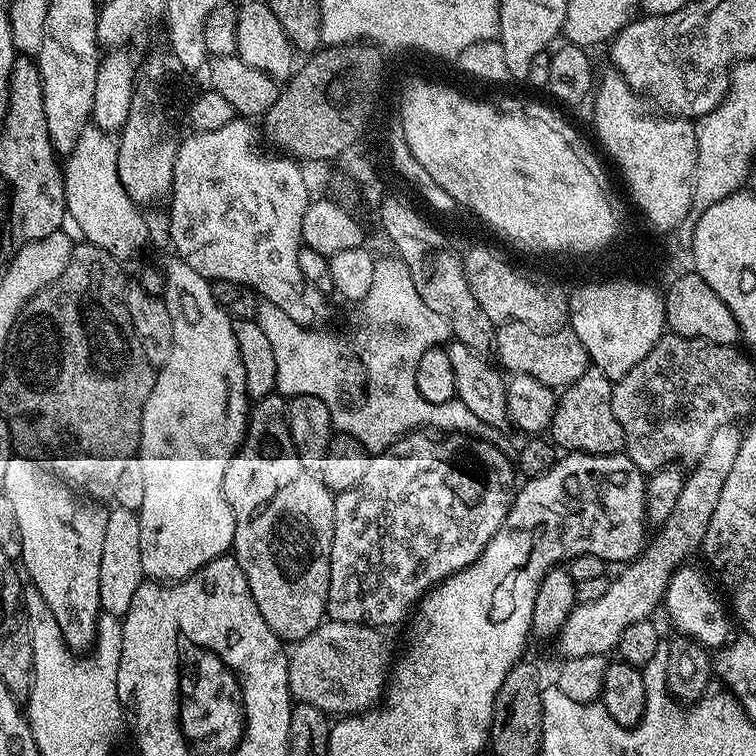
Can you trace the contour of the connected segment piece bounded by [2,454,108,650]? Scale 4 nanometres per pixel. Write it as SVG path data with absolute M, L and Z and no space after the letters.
M19 454L12 455L12 457L10 458L10 462L6 462L6 482L4 483L4 485L2 485L2 494L6 498L10 498L10 503L12 504L12 507L14 509L14 515L18 517L18 530L22 534L22 550L20 551L19 563L22 565L22 568L23 568L23 564L24 564L25 569L23 568L23 571L26 573L26 576L27 576L26 571L28 571L28 576L30 579L32 579L32 580L29 580L31 582L31 585L33 587L35 587L40 594L42 594L42 598L50 606L50 610L54 614L54 618L56 619L56 621L58 622L58 626L60 627L60 633L62 633L62 635L64 636L64 643L67 644L69 649L72 649L72 650L77 650L76 648L85 648L85 650L91 649L93 647L93 645L95 645L95 643L96 643L96 622L97 622L97 620L100 619L100 617L102 615L102 609L100 606L100 599L98 598L98 590L100 589L100 587L98 586L98 574L102 570L102 538L106 538L106 518L108 517L108 512L105 511L105 509L103 509L103 510L100 509L103 507L101 507L101 505L99 503L89 502L87 499L81 498L79 495L77 495L77 493L75 491L73 491L73 489L71 487L69 487L69 485L67 485L61 481L59 476L54 476L54 475L52 475L51 471L46 470L45 465L43 463L41 463L41 461L32 460L31 458L29 458L29 456L22 456Z

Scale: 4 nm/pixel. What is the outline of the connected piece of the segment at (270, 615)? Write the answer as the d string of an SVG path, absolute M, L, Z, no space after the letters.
M273 394L262 398L261 400L255 401L251 405L248 413L248 431L244 433L244 440L240 443L240 447L237 448L235 456L232 461L228 463L228 469L226 470L226 478L224 479L224 497L228 499L228 505L232 507L232 513L236 519L236 529L234 530L234 538L232 539L232 547L230 549L231 555L235 556L238 566L242 566L242 574L246 574L246 582L250 586L250 594L254 594L254 602L258 602L258 611L262 613L262 618L266 618L266 626L270 626L270 630L274 630L274 634L280 637L281 641L284 642L295 642L306 638L314 630L318 630L318 626L323 624L326 619L326 613L328 610L328 591L330 590L330 546L334 542L334 506L336 505L336 496L328 487L322 483L319 475L313 474L309 468L302 466L302 462L294 452L294 442L290 438L290 426L288 425L288 405L285 397L279 394Z

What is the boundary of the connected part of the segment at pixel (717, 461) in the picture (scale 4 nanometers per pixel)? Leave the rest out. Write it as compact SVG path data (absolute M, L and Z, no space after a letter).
M733 422L718 426L712 435L703 441L704 453L696 464L696 469L687 473L682 494L678 494L678 503L670 518L666 518L656 537L647 541L646 547L635 560L625 563L615 577L609 579L606 594L594 598L594 602L577 603L566 618L562 630L555 637L554 643L560 647L561 657L580 658L586 654L607 657L608 651L615 649L622 638L622 630L633 622L642 622L653 615L655 608L661 607L664 591L672 581L676 569L685 563L684 560L692 551L699 549L704 542L706 526L714 506L718 504L718 494L726 486L726 477L734 467L734 458L742 439L742 428Z

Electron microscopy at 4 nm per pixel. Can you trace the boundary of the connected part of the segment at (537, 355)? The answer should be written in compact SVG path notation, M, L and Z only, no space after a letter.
M509 320L495 329L494 352L495 348L496 356L500 359L499 367L505 373L537 378L553 390L573 384L590 366L586 346L582 346L582 342L578 342L578 338L570 330L539 332L529 324Z

